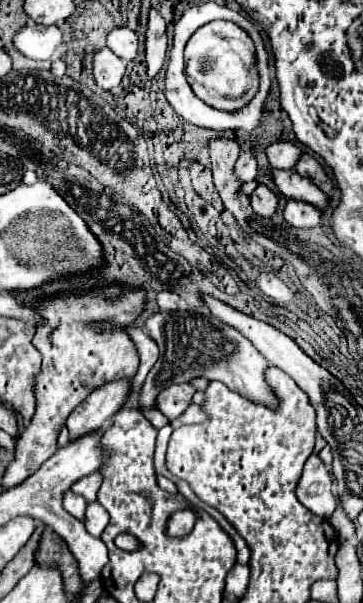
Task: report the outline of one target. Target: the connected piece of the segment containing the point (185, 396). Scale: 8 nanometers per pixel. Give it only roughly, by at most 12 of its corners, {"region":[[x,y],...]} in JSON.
{"region":[[170,385],[156,397],[156,407],[170,421],[192,403],[194,387]]}

